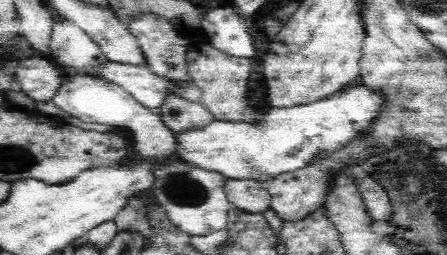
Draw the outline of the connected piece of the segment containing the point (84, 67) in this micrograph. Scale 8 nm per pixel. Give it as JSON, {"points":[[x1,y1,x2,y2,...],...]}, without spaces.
{"points":[[62,16,56,18,51,44,56,54,56,63,75,70,78,75,90,76,90,69,106,58,92,36]]}

